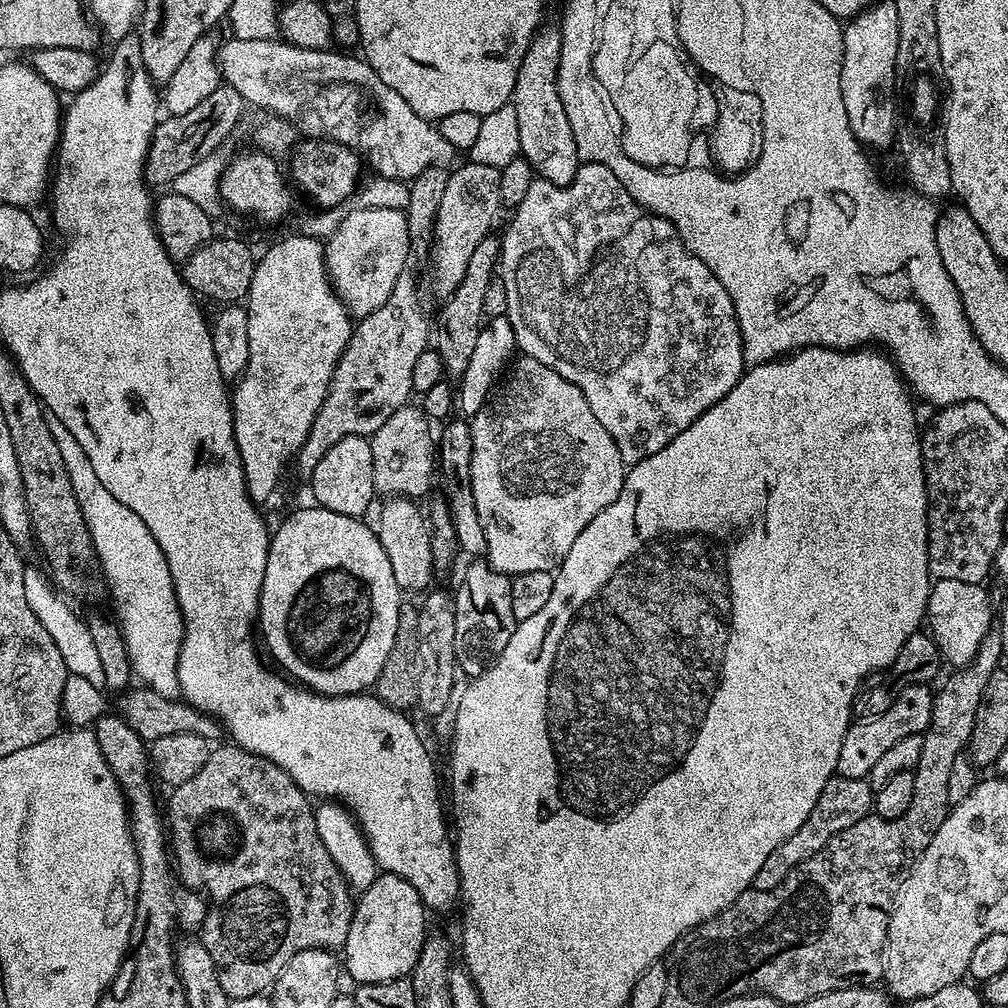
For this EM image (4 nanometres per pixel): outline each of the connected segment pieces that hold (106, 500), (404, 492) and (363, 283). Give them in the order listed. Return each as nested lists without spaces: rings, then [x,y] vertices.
[[[53,415],[48,416],[48,426],[54,442],[58,442],[66,474],[70,474],[74,498],[78,498],[78,506],[86,518],[99,571],[106,581],[107,591],[112,591],[112,600],[116,603],[114,616],[124,636],[135,679],[146,682],[147,687],[162,694],[162,698],[175,700],[180,696],[178,654],[184,637],[184,619],[174,594],[170,566],[166,566],[166,554],[162,554],[162,546],[158,546],[154,534],[146,530],[146,522],[142,522],[130,506],[122,506],[122,502],[102,486],[98,474],[94,474],[94,466],[90,466],[86,450],[72,439],[66,426]]]
[[[405,406],[393,414],[391,420],[382,422],[372,437],[374,454],[374,486],[384,498],[399,494],[404,498],[421,498],[432,484],[432,475],[438,472],[438,440],[432,436],[433,425],[420,406]]]
[[[353,207],[351,211],[341,215],[340,225],[327,237],[324,264],[328,267],[332,289],[349,313],[359,318],[374,314],[390,298],[390,290],[394,290],[394,282],[398,282],[398,274],[406,266],[408,227],[404,213],[398,210]]]

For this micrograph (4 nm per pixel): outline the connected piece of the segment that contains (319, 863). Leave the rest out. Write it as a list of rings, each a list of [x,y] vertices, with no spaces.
[[[239,746],[227,747],[220,748],[217,752],[216,749],[209,751],[206,766],[202,766],[202,770],[198,770],[198,774],[194,774],[194,778],[182,782],[182,786],[171,789],[170,795],[172,797],[168,800],[168,808],[166,804],[166,824],[170,829],[170,848],[174,853],[174,864],[178,869],[179,879],[184,887],[199,890],[210,897],[206,904],[202,925],[202,933],[204,932],[202,943],[214,960],[218,981],[221,982],[229,1000],[234,1001],[238,998],[250,998],[267,993],[276,983],[278,974],[282,974],[286,962],[290,962],[290,958],[294,958],[294,954],[298,954],[302,950],[310,950],[311,948],[343,949],[346,934],[350,934],[354,892],[344,881],[344,876],[338,870],[334,858],[330,858],[330,854],[326,854],[326,846],[322,846],[322,838],[318,838],[314,804],[308,793],[303,792],[290,778],[290,774],[286,774],[274,762]]]

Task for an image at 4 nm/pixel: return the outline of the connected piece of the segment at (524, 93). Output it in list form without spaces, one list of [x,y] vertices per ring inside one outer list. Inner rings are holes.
[[[555,23],[547,24],[532,37],[522,66],[518,66],[510,103],[518,114],[520,156],[527,160],[539,179],[565,188],[574,182],[574,174],[578,174],[582,162],[578,158],[578,146],[574,146],[574,130],[570,130],[570,122],[566,119],[566,106],[562,106],[558,94],[562,34]]]

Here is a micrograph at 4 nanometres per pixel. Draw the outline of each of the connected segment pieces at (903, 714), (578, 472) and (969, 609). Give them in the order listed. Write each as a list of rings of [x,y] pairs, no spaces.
[[[911,684],[900,689],[898,698],[882,714],[872,716],[868,720],[853,719],[846,730],[846,738],[842,738],[842,750],[838,754],[837,773],[846,778],[865,779],[870,770],[874,770],[874,762],[899,742],[901,738],[919,736],[932,727],[933,689],[926,684]]]
[[[521,355],[511,365],[510,371],[503,377],[495,395],[482,406],[482,410],[478,410],[476,416],[471,417],[470,427],[472,429],[470,482],[472,483],[474,506],[478,510],[478,518],[486,538],[487,563],[492,565],[493,570],[509,578],[531,572],[555,573],[560,563],[566,558],[566,554],[570,554],[570,546],[574,546],[578,534],[582,534],[582,530],[586,530],[586,526],[590,526],[590,522],[594,522],[594,518],[602,514],[602,510],[606,510],[606,506],[610,506],[610,502],[614,502],[618,494],[622,494],[626,465],[622,454],[618,454],[618,446],[614,438],[610,438],[610,434],[606,434],[606,426],[602,426],[602,422],[594,418],[594,410],[590,410],[590,402],[586,402],[582,390],[578,390],[574,382],[566,382],[562,374],[550,370],[550,366],[526,355]]]
[[[952,579],[938,580],[933,583],[928,591],[928,611],[926,613],[926,628],[932,640],[936,643],[936,649],[945,661],[952,663],[953,669],[966,666],[978,654],[978,646],[986,634],[994,628],[994,604],[988,597],[987,587],[984,584],[971,584],[970,582],[953,582]]]

